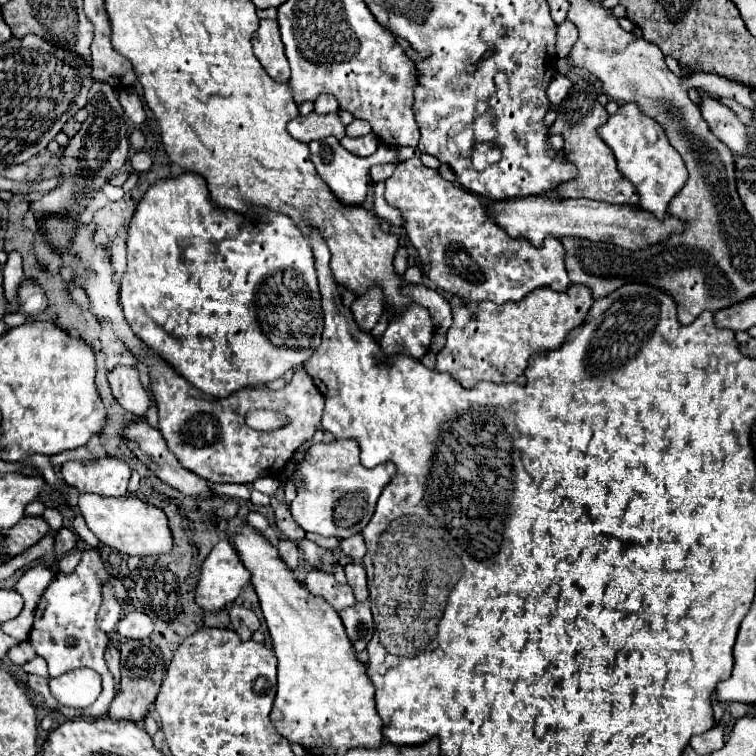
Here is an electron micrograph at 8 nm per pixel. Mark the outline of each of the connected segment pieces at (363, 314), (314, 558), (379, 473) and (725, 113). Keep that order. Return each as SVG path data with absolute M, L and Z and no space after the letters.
M381 287L371 289L365 297L357 297L351 305L351 313L361 331L365 331L365 333L371 331L383 313Z
M303 539L303 541L299 543L299 549L301 549L301 553L305 555L305 561L307 561L311 567L321 567L323 563L325 563L327 571L331 571L331 569L335 567L333 553L331 553L331 551L321 549L321 547L319 547L319 545L315 545L313 541Z
M335 439L331 443L311 445L297 471L305 485L297 491L297 497L289 505L293 519L305 531L321 537L345 539L359 533L369 523L383 485L387 485L395 473L395 465L383 463L375 469L365 469L359 461L355 441Z
M701 95L699 109L709 125L709 129L733 151L733 153L747 153L749 151L749 137L745 125L739 121L739 117L725 107L721 101Z

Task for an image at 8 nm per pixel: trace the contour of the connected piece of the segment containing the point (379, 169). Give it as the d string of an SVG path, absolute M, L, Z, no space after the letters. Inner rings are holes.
M393 163L391 165L375 165L375 167L371 167L369 175L377 183L377 181L387 181L393 175L393 171L395 171L395 165Z

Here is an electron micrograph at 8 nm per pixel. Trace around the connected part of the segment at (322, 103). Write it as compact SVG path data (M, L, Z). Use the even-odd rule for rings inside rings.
M323 93L323 95L319 95L315 99L315 111L317 113L333 113L333 111L339 111L339 105L337 105L337 101L335 101L333 95Z

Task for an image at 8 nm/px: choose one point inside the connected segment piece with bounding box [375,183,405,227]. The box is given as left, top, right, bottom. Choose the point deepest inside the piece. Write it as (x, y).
(382, 210)

